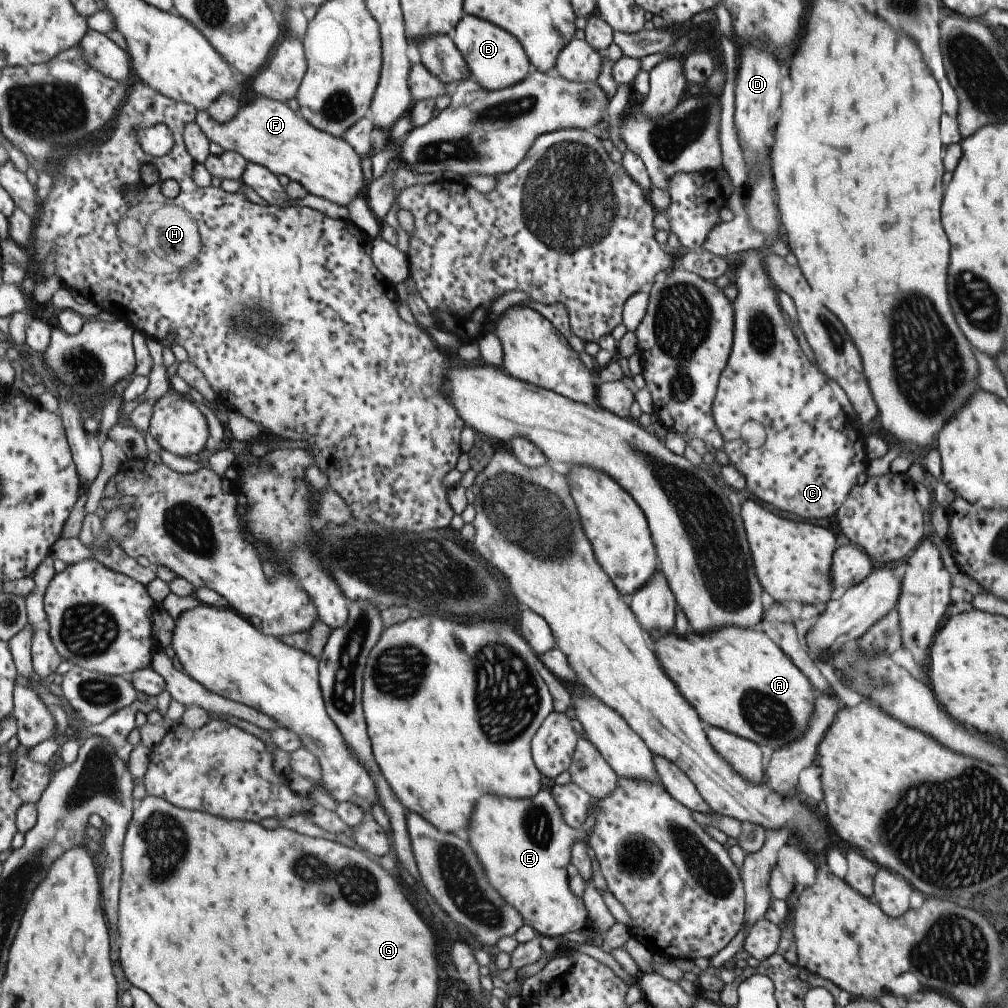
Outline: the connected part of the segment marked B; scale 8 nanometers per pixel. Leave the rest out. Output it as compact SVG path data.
M462 13L459 22L449 34L455 48L469 66L471 78L485 90L501 90L521 82L527 76L529 60L523 52L521 43L506 30L491 22L473 15Z

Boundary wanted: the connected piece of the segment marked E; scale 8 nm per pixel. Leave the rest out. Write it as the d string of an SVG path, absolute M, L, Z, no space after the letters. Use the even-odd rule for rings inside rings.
M539 790L533 798L523 798L523 800L509 800L509 798L503 800L503 798L493 798L493 794L491 796L485 794L485 798L477 800L477 808L464 839L475 852L491 888L521 916L523 924L533 928L539 936L555 938L555 936L562 937L567 932L583 930L591 924L587 910L583 907L583 901L581 902L569 890L566 874L567 865L570 863L571 844L575 840L587 842L589 832L591 829L584 832L567 826L553 797L548 791Z

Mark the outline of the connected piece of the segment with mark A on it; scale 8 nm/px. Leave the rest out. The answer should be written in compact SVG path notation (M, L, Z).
M723 626L715 630L707 638L695 638L695 634L687 634L683 638L657 638L653 640L657 650L657 660L665 674L669 674L671 682L677 686L687 702L697 710L699 718L717 728L723 728L739 738L755 742L757 746L770 746L771 750L785 746L785 742L795 742L807 730L807 724L813 716L813 690L807 678L795 668L775 641L768 635L757 630L737 630L739 626Z

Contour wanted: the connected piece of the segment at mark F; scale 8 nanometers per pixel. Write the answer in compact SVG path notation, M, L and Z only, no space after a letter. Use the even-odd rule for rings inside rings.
M250 94L249 100L240 104L237 112L233 114L233 118L229 118L229 122L213 122L213 118L209 118L209 114L205 110L196 111L194 122L201 129L203 136L209 142L219 144L224 151L233 151L240 154L246 162L253 162L264 166L269 172L274 175L283 174L289 180L299 182L309 194L319 196L327 202L333 202L337 206L345 208L348 202L353 198L357 198L363 188L367 184L361 173L362 157L356 153L349 146L343 137L331 136L327 132L317 130L316 127L311 126L305 122L305 118L297 112L291 111L285 103L277 102L276 100L269 100L269 98L253 98Z

